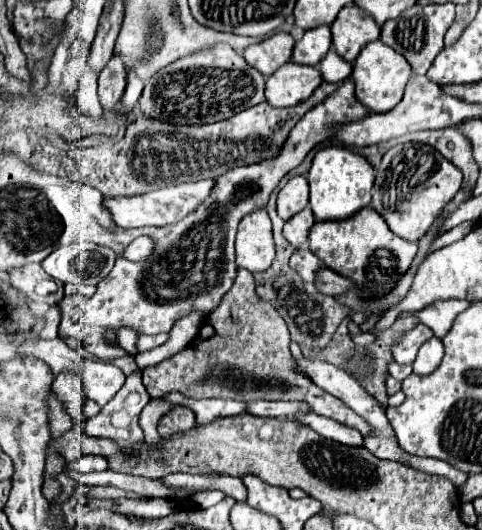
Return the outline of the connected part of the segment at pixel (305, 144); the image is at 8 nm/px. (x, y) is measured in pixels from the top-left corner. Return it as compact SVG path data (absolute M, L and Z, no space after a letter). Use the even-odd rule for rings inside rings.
M346 79L330 97L326 97L322 103L310 109L298 121L298 125L294 125L290 137L286 137L282 149L278 151L278 157L230 169L226 175L222 175L216 181L212 195L186 219L164 227L116 229L116 231L106 231L96 225L90 235L90 241L114 249L116 265L114 271L102 283L98 283L94 297L86 299L82 295L72 295L64 297L58 303L62 315L60 337L62 339L80 337L80 343L88 353L100 359L116 359L124 357L126 353L124 349L110 347L104 341L106 329L116 331L118 327L130 327L144 335L156 335L156 333L168 333L172 323L182 315L190 313L192 309L200 309L204 315L208 315L226 295L226 291L232 287L230 221L242 221L246 213L266 207L270 193L276 189L280 179L292 169L296 169L314 145L330 137L334 123L348 123L362 119L366 115L368 109L362 103L358 103L358 99L354 97L352 79ZM140 235L150 235L156 239L156 253L148 261L132 263L124 259L122 253Z

